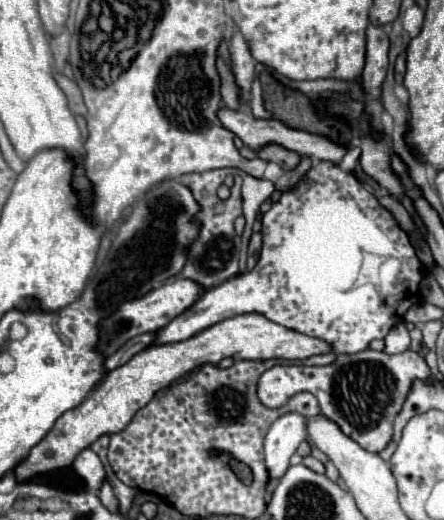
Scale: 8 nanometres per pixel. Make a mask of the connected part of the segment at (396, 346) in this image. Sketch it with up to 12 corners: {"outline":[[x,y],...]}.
{"outline":[[397,323],[385,337],[385,353],[403,353],[409,331]]}

